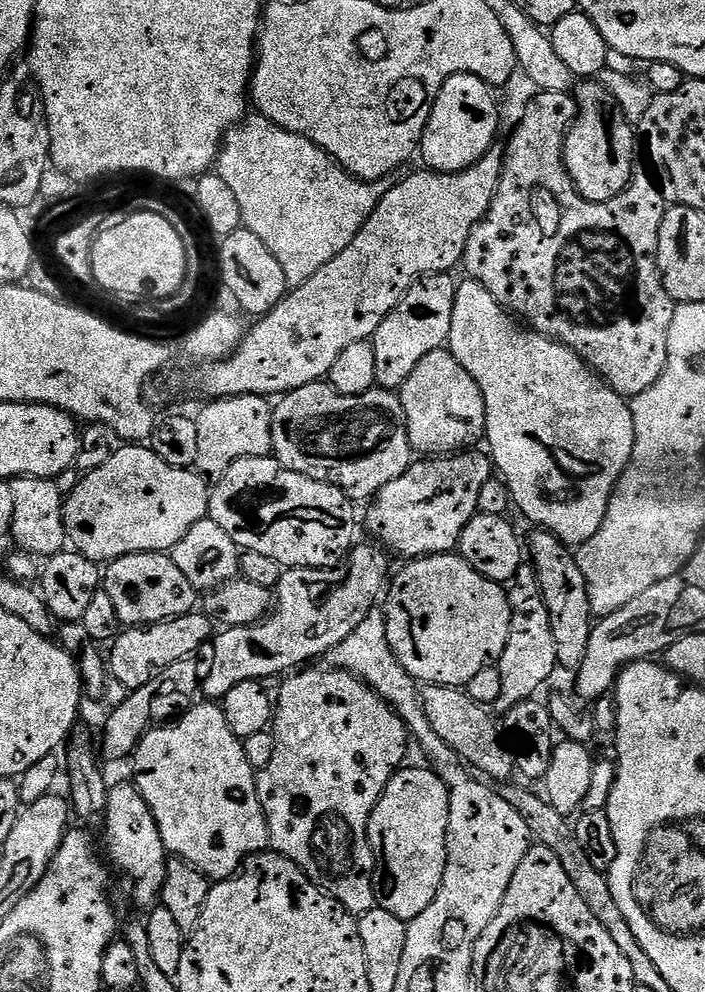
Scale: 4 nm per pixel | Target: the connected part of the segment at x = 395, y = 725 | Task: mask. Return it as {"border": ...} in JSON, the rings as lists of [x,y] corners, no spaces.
{"border":[[[320,666],[293,671],[283,681],[280,697],[275,697],[270,725],[274,758],[257,771],[256,789],[268,823],[271,851],[290,858],[313,884],[359,918],[377,907],[372,881],[376,856],[368,841],[370,814],[378,806],[378,798],[382,798],[390,778],[405,763],[410,733],[399,714],[363,680],[337,668],[316,667]]]}

